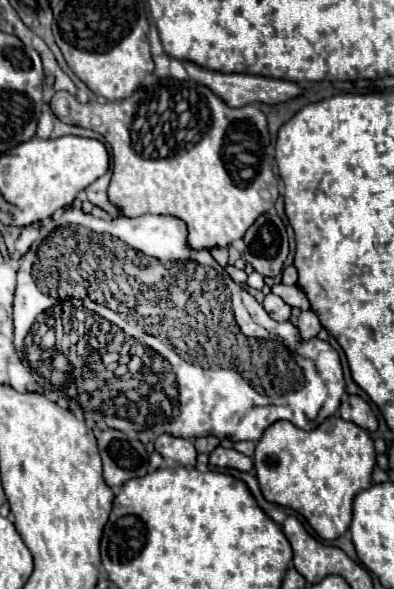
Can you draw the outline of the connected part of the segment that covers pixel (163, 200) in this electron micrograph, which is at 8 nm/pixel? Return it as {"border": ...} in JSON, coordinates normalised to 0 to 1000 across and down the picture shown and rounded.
{"border":[[[411,134],[391,151],[365,151],[355,148],[330,168],[315,171],[294,171],[294,175],[203,175],[193,171],[173,154],[147,154],[137,158],[137,165],[127,168],[127,182],[132,188],[178,212],[208,212],[218,219],[234,219],[244,226],[254,226],[284,250],[284,263],[289,263],[289,294],[284,294],[284,307],[279,307],[279,321],[274,321],[274,338],[284,348],[294,348],[305,355],[305,365],[315,368],[355,368],[371,362],[386,365],[442,365],[462,375],[472,375],[477,382],[477,419],[487,426],[533,426],[543,419],[579,419],[589,409],[604,409],[624,399],[624,392],[635,389],[635,382],[670,365],[680,355],[695,351],[701,338],[706,338],[706,307],[701,307],[701,294],[695,294],[695,280],[690,280],[690,267],[680,263],[680,246],[685,246],[685,233],[680,233],[680,216],[675,216],[675,195],[650,182],[650,178],[624,178],[624,182],[579,182],[553,161],[543,161],[523,144],[497,141],[497,138],[447,138],[447,134]]]}

